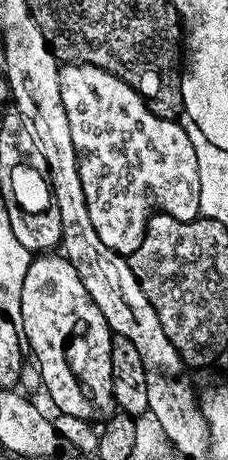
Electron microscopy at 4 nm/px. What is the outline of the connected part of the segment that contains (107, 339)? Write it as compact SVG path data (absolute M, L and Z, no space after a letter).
M43 252L40 253L38 256L32 257L31 263L29 264L29 268L25 272L25 284L21 284L21 316L19 317L18 321L21 323L21 334L22 337L25 339L26 345L29 347L31 345L31 350L35 353L35 358L39 361L39 374L43 377L43 386L47 389L47 394L51 397L51 402L53 405L56 406L56 411L59 414L69 414L74 418L80 418L81 420L85 420L89 423L94 423L96 421L95 418L99 418L98 420L106 420L111 417L113 411L116 409L115 404L115 397L113 396L113 388L111 387L111 335L112 332L110 328L107 326L107 321L105 320L105 316L101 316L101 308L97 308L97 304L93 304L93 300L91 297L87 295L85 292L85 284L81 284L81 280L77 276L77 268L73 268L73 264L69 261L68 258L64 258L62 253L59 252Z

